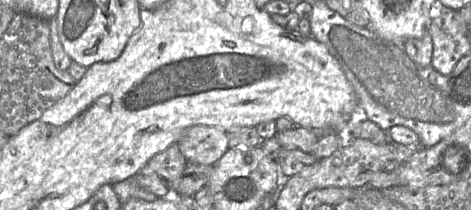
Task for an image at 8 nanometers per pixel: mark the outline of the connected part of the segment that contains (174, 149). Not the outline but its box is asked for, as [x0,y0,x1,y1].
[139,144,187,184]

